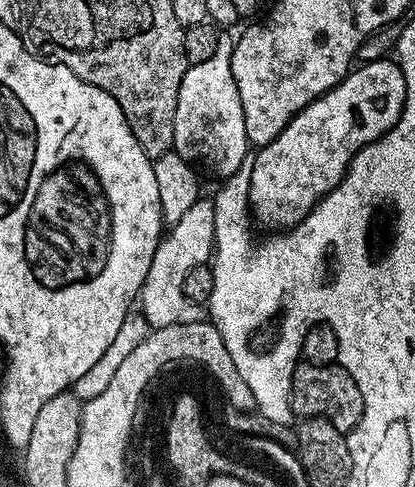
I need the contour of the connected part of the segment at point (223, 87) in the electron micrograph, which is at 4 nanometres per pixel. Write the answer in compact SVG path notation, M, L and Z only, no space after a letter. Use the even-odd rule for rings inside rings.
M228 30L219 31L212 57L187 67L184 79L180 82L173 123L173 151L190 163L202 164L222 180L246 163L250 154L244 110L231 66L237 37L231 34Z

